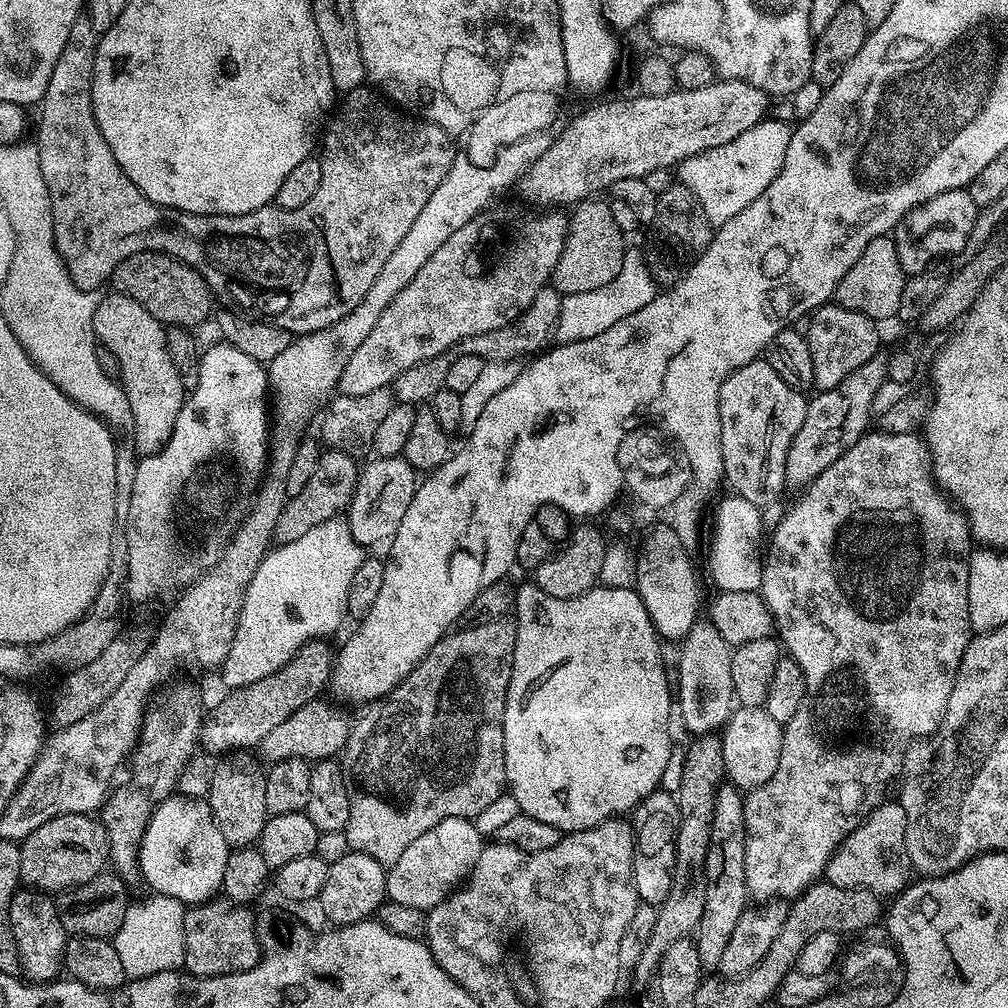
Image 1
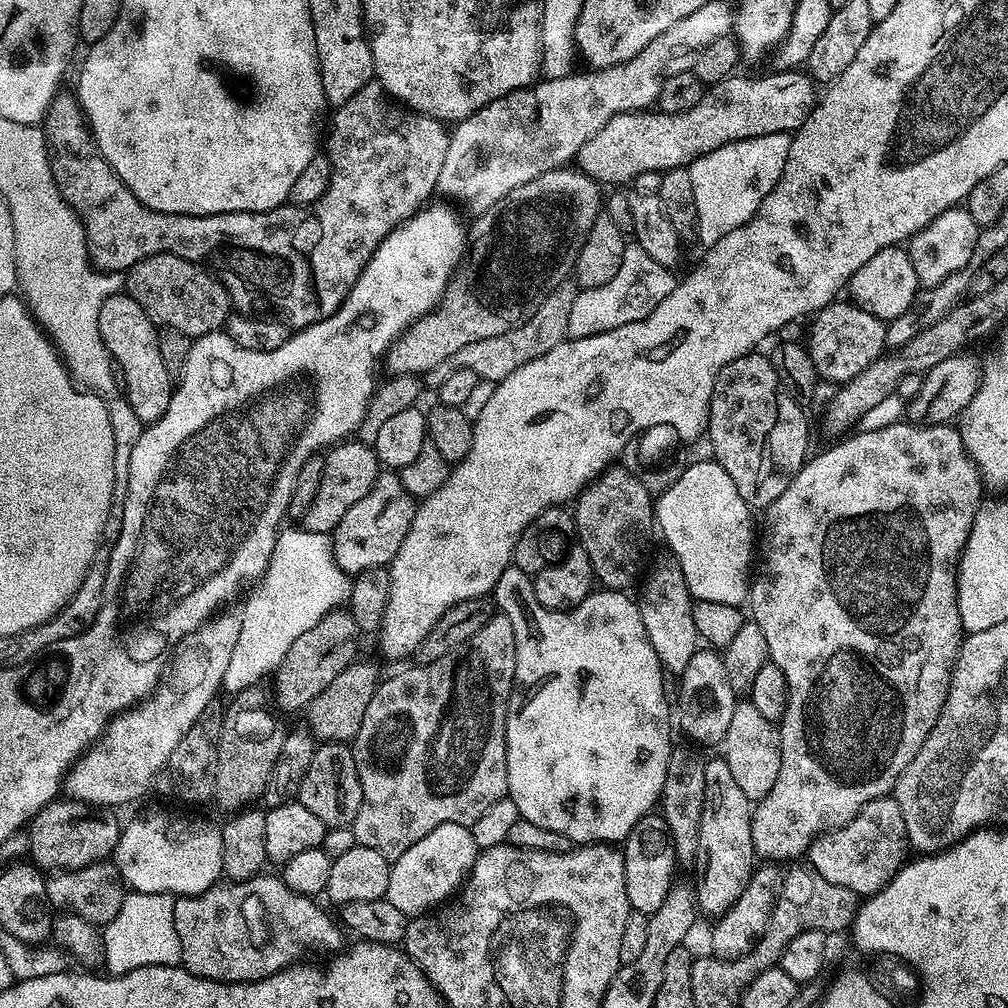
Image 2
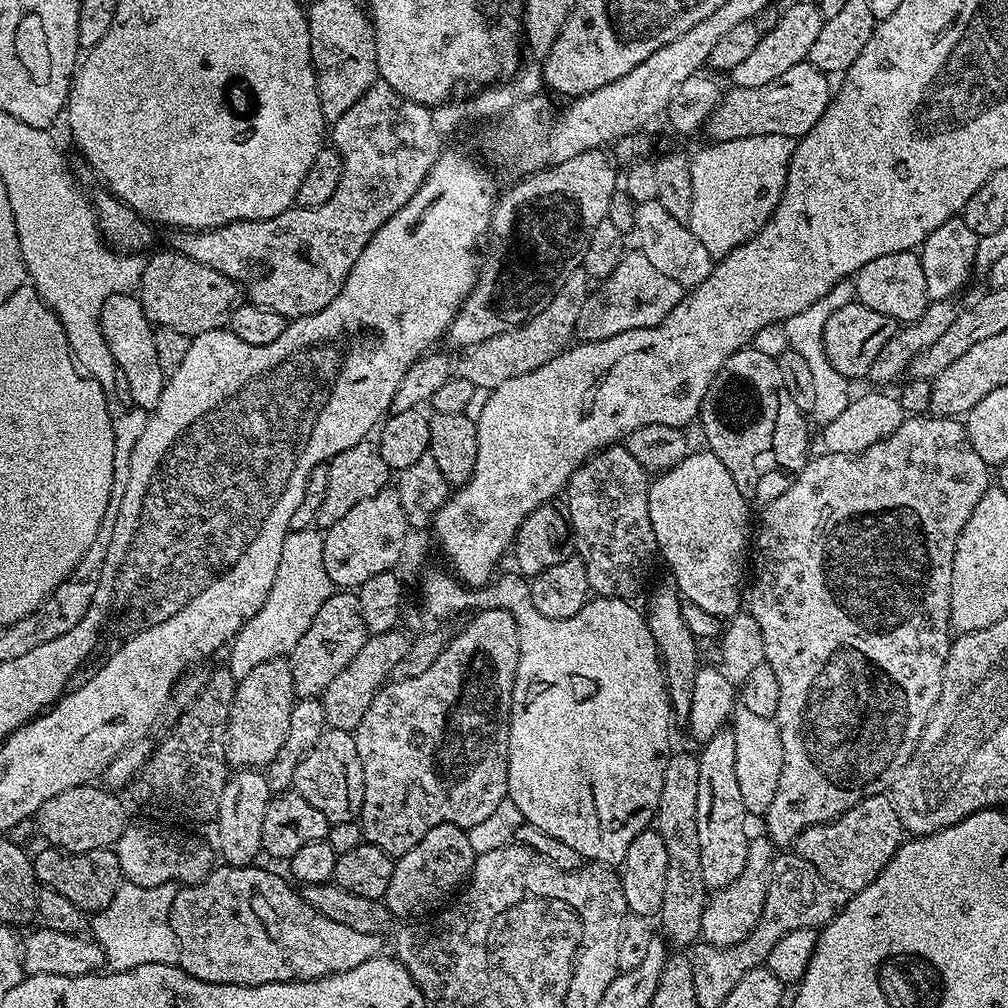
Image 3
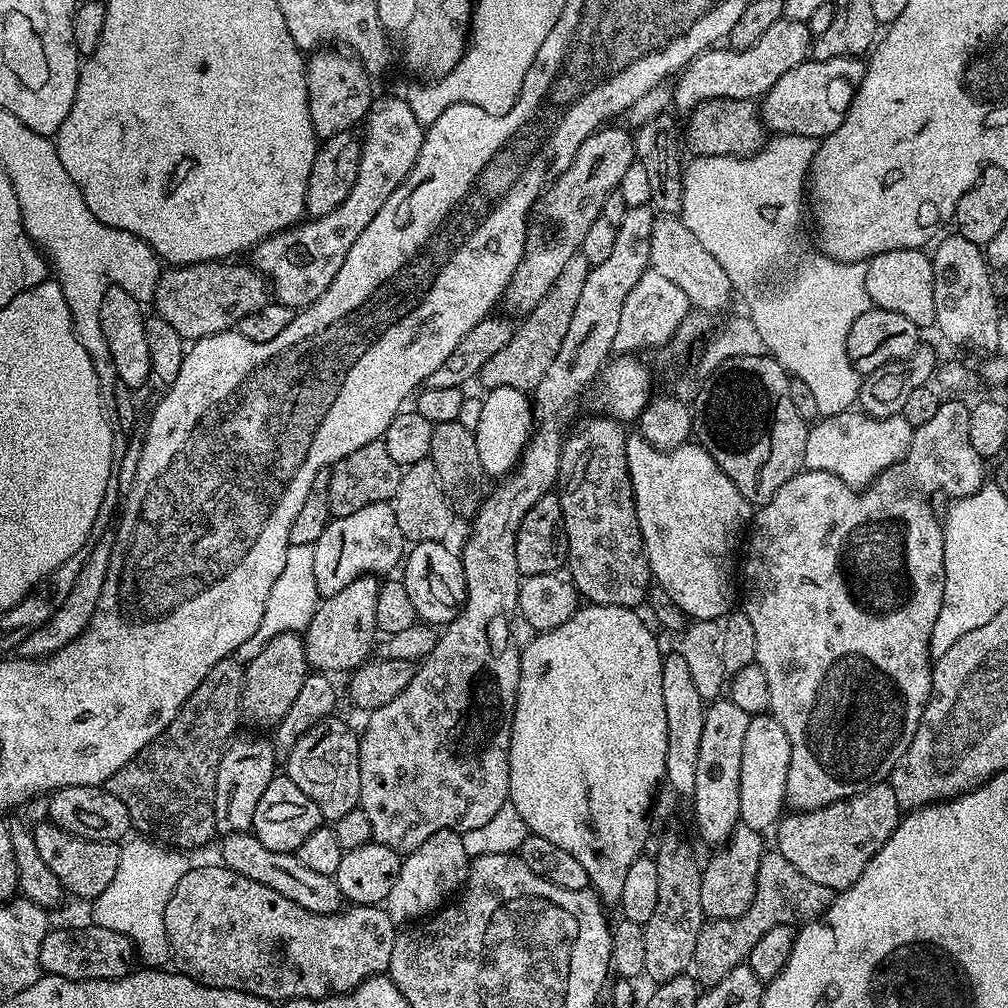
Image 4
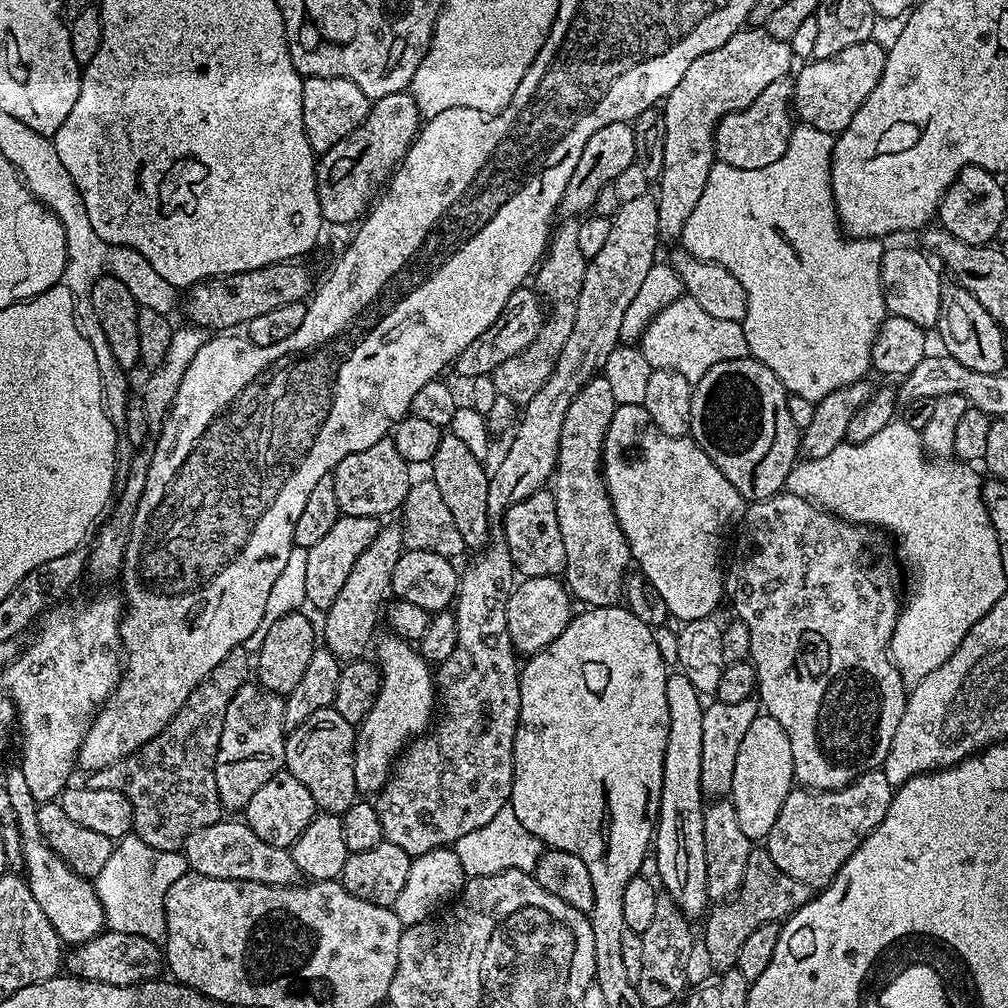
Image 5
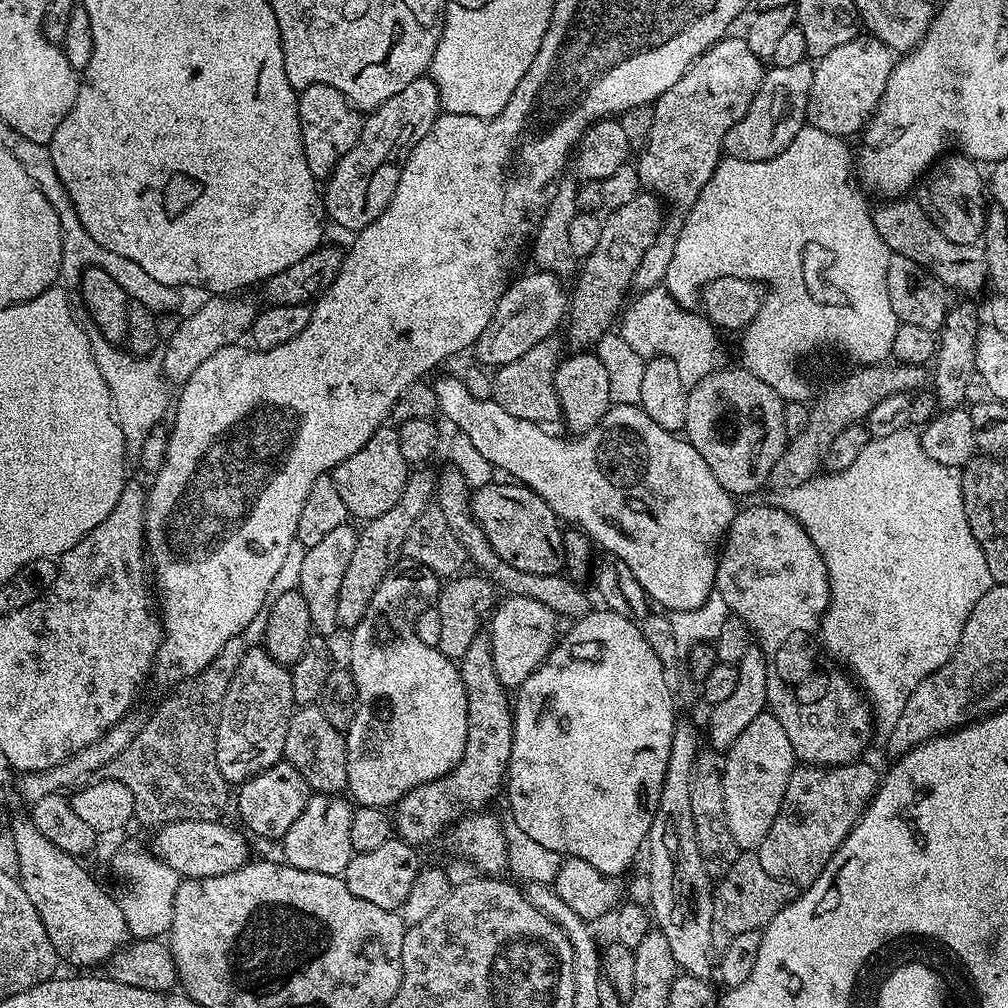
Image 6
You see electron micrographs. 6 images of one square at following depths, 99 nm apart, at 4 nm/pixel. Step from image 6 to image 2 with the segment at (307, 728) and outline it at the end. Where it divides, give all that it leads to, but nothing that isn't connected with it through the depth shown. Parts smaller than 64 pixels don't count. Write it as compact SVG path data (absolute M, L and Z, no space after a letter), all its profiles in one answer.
M324 742L317 747L314 758L310 758L310 770L306 770L306 778L302 778L298 802L317 818L322 818L325 829L352 825L362 806L362 782L358 778L354 754L347 743Z

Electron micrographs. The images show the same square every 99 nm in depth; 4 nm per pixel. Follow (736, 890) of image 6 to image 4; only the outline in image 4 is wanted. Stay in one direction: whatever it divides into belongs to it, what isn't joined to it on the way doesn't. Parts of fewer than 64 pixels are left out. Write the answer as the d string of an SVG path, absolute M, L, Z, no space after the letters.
M775 850L765 851L764 857L758 862L758 882L754 902L750 902L750 910L738 918L729 920L708 920L698 934L698 946L694 961L694 975L701 985L711 986L716 984L730 970L739 964L745 963L754 950L754 946L762 939L766 930L774 930L774 926L790 924L803 925L821 916L830 907L834 899L833 889L806 878L782 858L782 854Z

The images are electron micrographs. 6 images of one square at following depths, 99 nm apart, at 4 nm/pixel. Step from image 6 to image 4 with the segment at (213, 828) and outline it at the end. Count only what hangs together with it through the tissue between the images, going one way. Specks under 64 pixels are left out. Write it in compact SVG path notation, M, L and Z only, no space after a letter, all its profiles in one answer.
M230 832L221 840L224 841L220 844L219 859L223 867L234 870L254 882L262 882L262 886L270 886L270 890L278 890L282 898L290 898L290 902L314 914L335 916L345 907L345 898L338 890L335 879L309 870L294 852L266 850L266 846L262 846L262 842L258 842L258 838L248 832Z

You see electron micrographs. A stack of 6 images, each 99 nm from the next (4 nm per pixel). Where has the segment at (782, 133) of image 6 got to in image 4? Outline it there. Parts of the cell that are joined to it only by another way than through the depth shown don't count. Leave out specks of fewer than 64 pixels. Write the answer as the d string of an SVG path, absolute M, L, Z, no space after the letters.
M714 98L703 100L697 108L687 113L688 125L683 125L682 140L692 156L753 156L766 143L766 129L760 118L760 109L755 99L735 100L734 98Z

